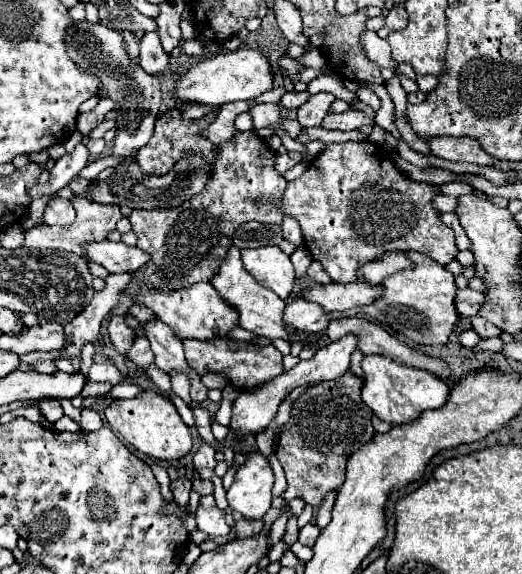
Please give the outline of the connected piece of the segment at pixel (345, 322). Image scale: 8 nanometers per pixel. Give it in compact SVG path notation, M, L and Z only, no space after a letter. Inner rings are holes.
M341 317L341 319L333 319L325 331L325 335L335 341L341 339L345 335L355 335L359 337L359 351L363 355L371 355L371 353L379 353L379 355L387 355L399 363L405 365L413 365L419 369L427 369L431 373L435 373L441 379L449 377L449 369L443 361L433 359L421 351L411 349L409 345L401 343L397 337L389 335L385 329L381 329L379 325L363 319L363 317Z

